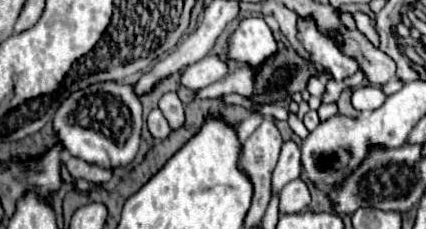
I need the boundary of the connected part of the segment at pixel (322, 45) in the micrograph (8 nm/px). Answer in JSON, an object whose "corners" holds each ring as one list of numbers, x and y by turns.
{"corners":[[299,19,299,39,303,41,311,59,325,71,329,71,335,77,335,81,343,81,359,69,351,57,343,55,339,47,335,47,335,39,321,35,311,21]]}

